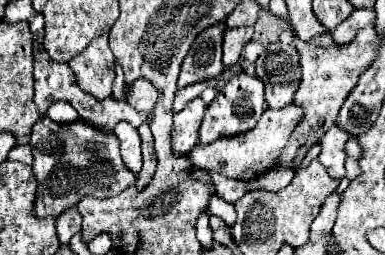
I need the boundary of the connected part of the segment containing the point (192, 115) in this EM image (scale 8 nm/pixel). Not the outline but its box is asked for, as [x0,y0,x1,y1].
[173,98,207,154]

